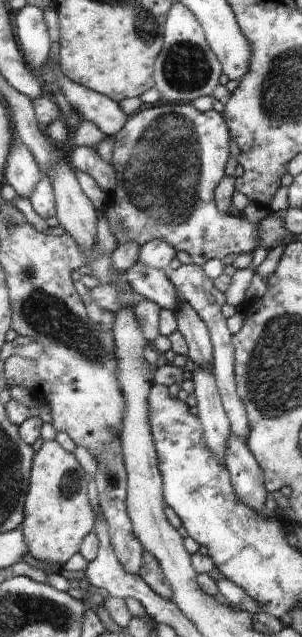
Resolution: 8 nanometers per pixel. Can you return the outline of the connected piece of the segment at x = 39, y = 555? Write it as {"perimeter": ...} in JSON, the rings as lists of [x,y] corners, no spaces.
{"perimeter":[[[55,439],[43,442],[35,453],[35,470],[31,470],[31,498],[27,498],[26,518],[19,527],[33,558],[59,566],[79,552],[81,540],[95,526],[87,484],[89,480],[73,453],[63,450]]]}

